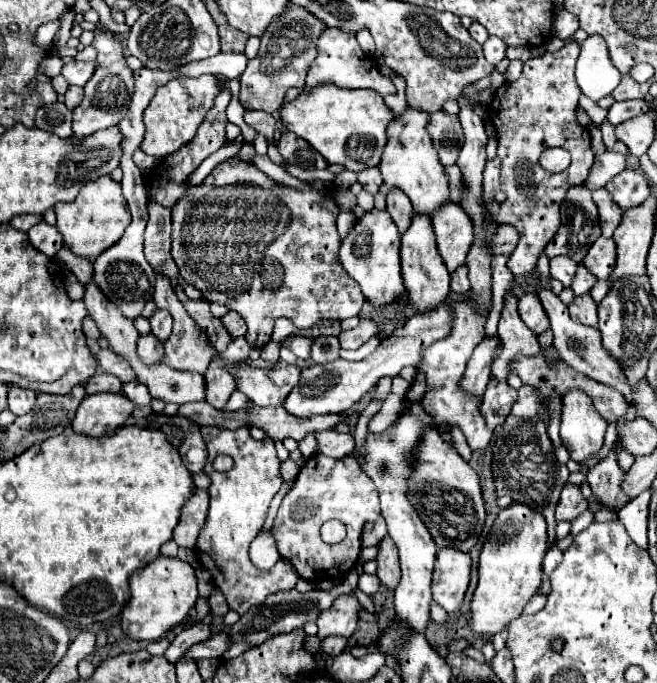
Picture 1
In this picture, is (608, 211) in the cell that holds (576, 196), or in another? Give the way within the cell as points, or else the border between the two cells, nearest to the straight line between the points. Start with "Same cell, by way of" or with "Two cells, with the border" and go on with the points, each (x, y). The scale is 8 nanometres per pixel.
Two cells, with the border (592, 192), (593, 201), (595, 202), (595, 205), (598, 209), (599, 225), (601, 226), (602, 236)

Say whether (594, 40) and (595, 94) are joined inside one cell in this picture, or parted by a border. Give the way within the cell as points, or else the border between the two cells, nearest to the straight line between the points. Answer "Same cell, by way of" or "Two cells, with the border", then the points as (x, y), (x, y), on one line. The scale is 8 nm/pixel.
Same cell, by way of (594, 67)

